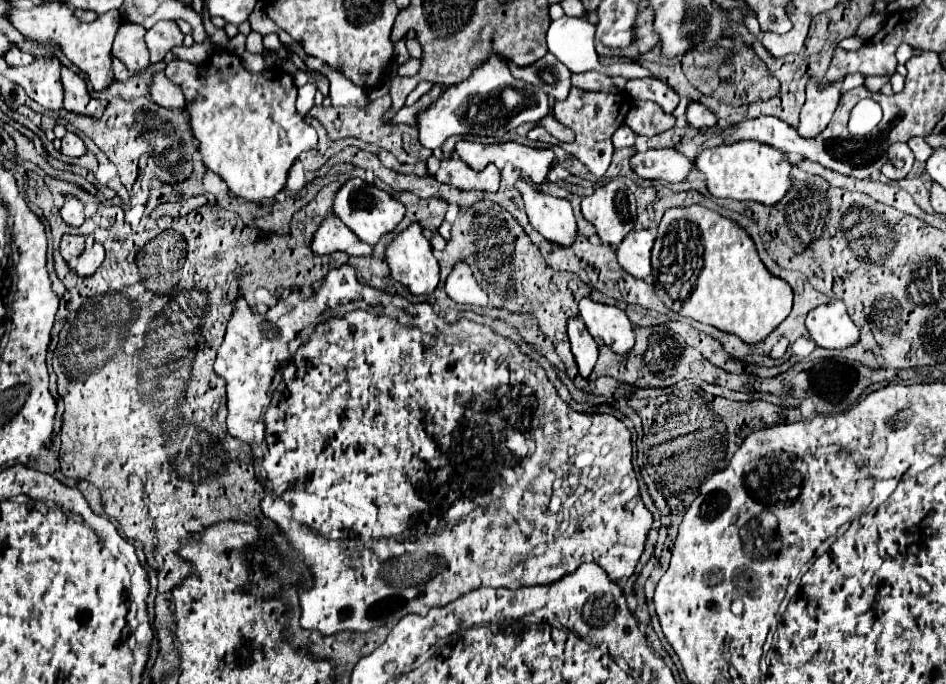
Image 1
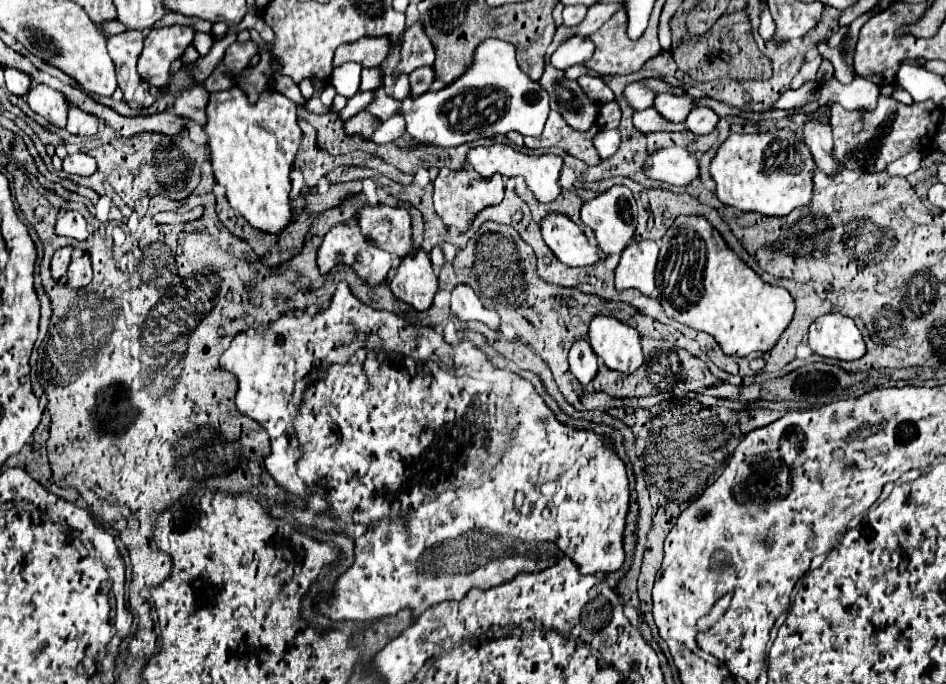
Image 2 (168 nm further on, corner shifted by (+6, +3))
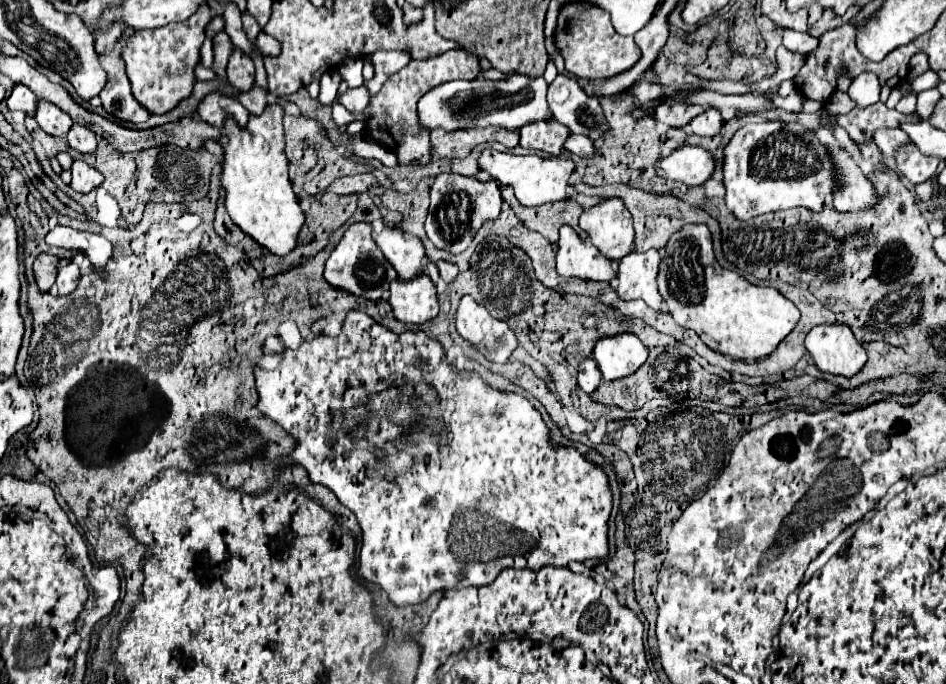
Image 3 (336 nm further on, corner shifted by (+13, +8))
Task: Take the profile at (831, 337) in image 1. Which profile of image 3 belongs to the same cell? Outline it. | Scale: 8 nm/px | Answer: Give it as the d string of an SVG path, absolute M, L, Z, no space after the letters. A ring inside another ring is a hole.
M818 324L806 336L806 350L822 372L854 376L866 362L866 350L846 324Z

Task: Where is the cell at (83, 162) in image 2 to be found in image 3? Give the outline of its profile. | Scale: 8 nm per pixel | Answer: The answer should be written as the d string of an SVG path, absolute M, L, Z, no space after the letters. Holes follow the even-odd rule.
M74 160L70 172L72 172L72 184L70 186L76 192L90 192L92 188L102 184L102 180L104 180L104 176L94 166L90 166L82 160Z

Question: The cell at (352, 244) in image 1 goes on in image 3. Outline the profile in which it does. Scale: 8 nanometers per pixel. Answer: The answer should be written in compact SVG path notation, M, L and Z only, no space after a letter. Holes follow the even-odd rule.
M354 222L344 232L336 248L330 252L324 266L324 278L328 280L328 284L336 288L344 288L350 294L362 296L366 300L380 300L384 298L384 292L388 292L390 280L394 280L398 274L390 266L390 262L382 256L380 248L374 244L370 234L372 234L372 226L368 222Z

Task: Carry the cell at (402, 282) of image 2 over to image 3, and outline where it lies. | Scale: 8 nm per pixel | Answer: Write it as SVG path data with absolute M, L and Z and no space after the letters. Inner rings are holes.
M420 274L410 280L392 280L388 302L392 304L394 316L408 324L422 324L438 314L436 288L428 274Z

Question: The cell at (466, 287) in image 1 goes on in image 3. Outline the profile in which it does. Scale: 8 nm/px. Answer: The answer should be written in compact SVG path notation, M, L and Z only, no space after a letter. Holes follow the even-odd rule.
M468 294L460 298L454 324L458 334L476 344L492 362L506 362L512 350L518 346L510 326L504 320L492 318L490 312Z

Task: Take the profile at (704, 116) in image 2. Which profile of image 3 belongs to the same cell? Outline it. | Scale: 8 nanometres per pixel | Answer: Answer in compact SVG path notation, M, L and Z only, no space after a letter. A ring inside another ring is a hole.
M710 108L710 110L698 114L696 118L692 118L692 120L688 122L688 128L690 128L690 132L696 134L696 136L714 136L714 134L718 134L722 122L724 122L724 120L722 120L720 112L718 112L716 108Z

